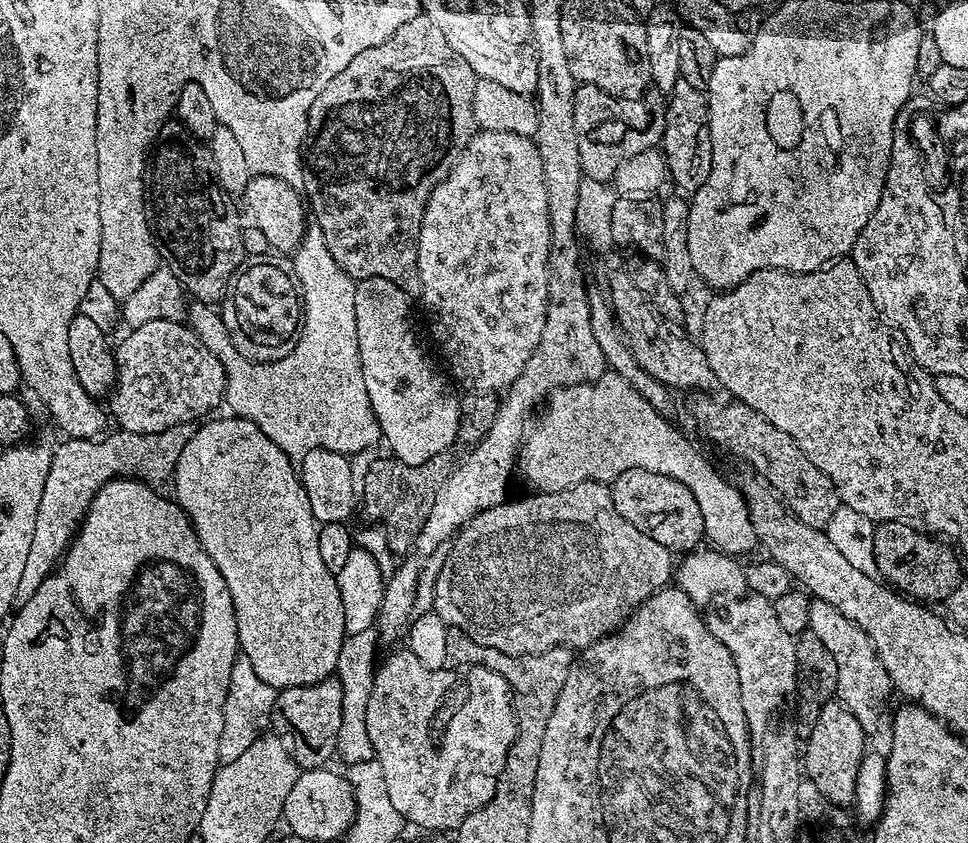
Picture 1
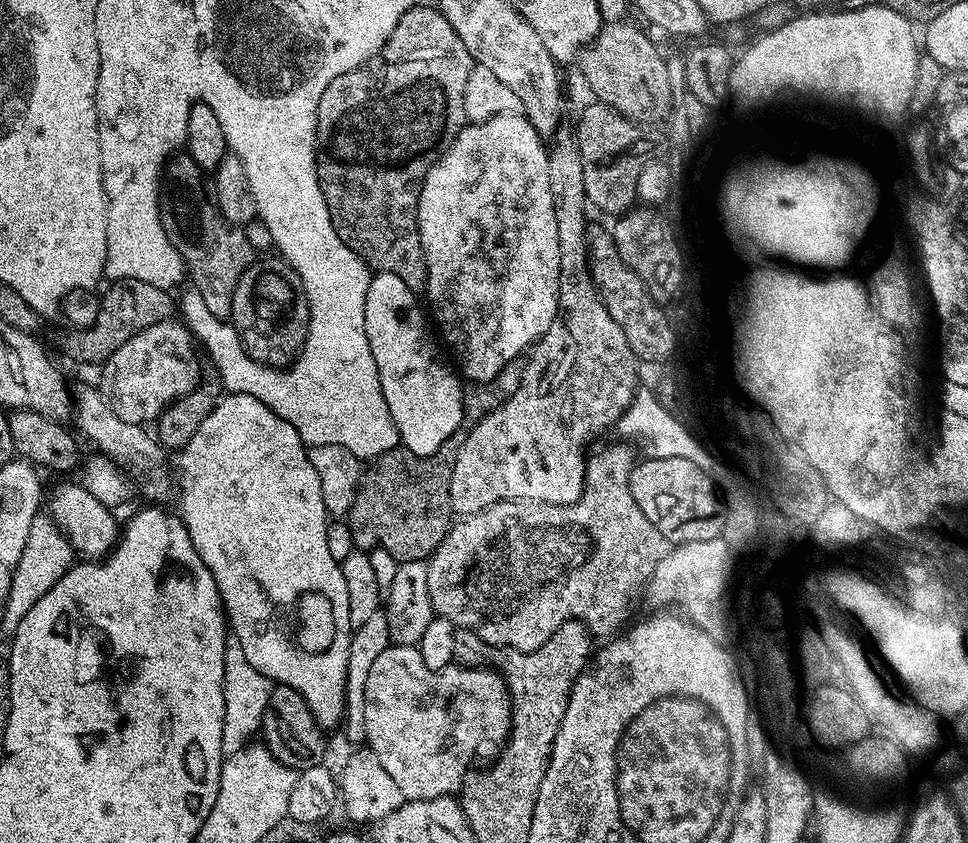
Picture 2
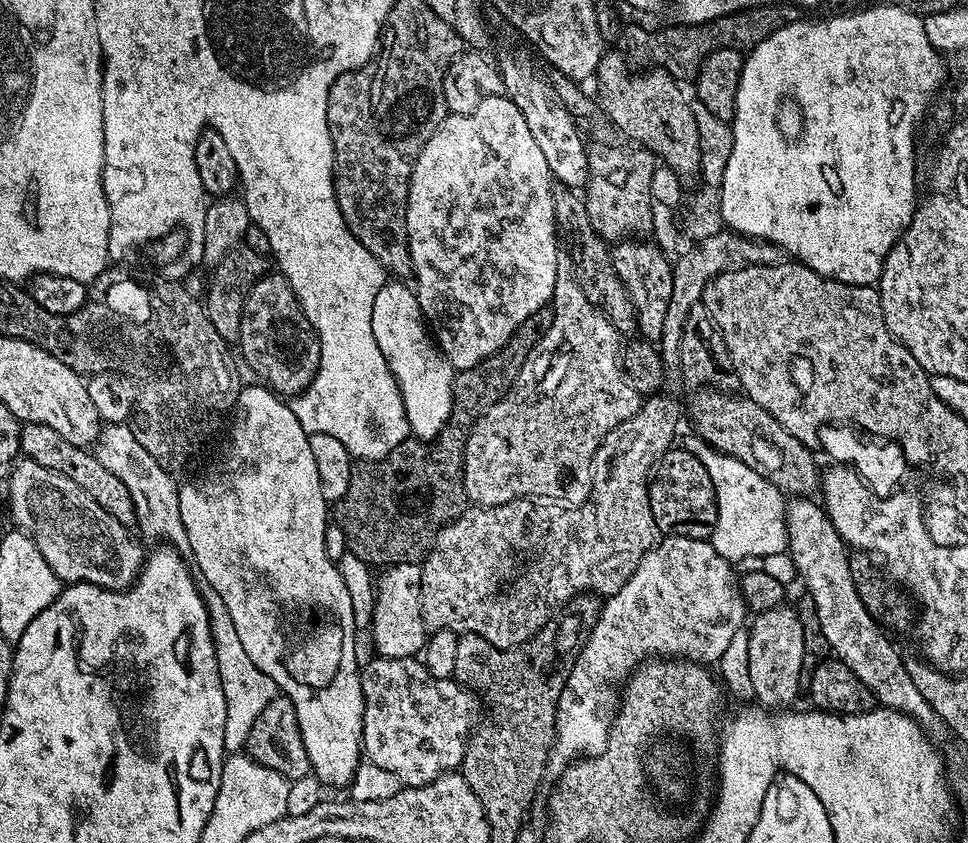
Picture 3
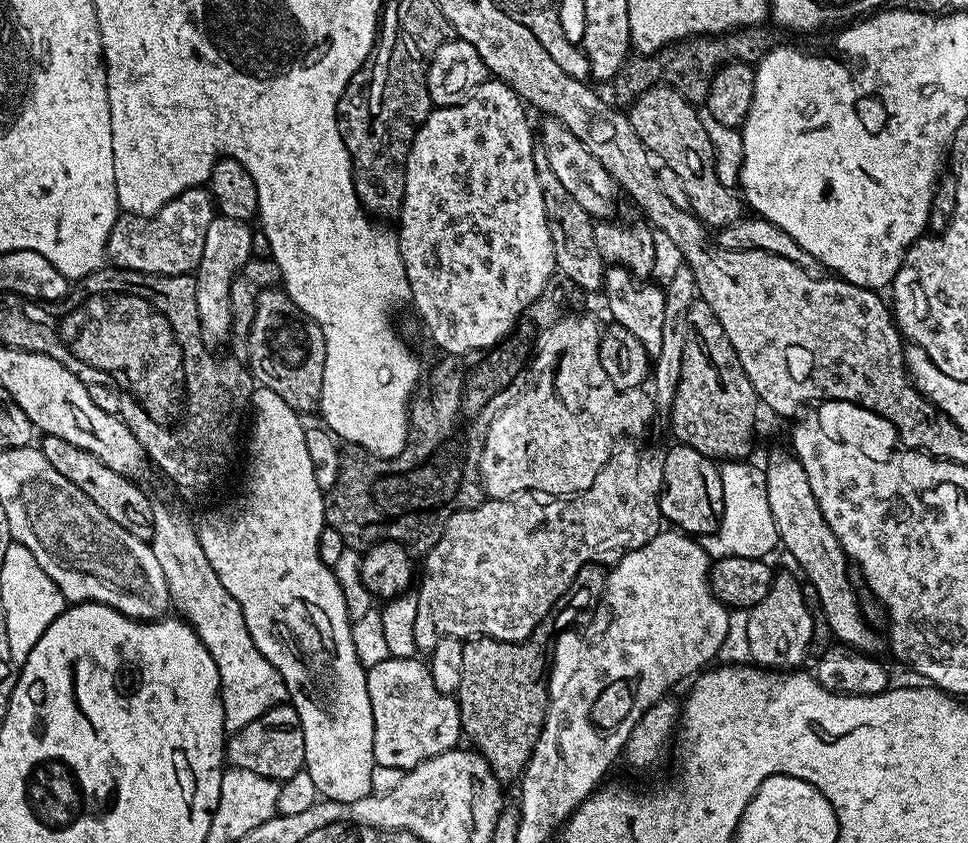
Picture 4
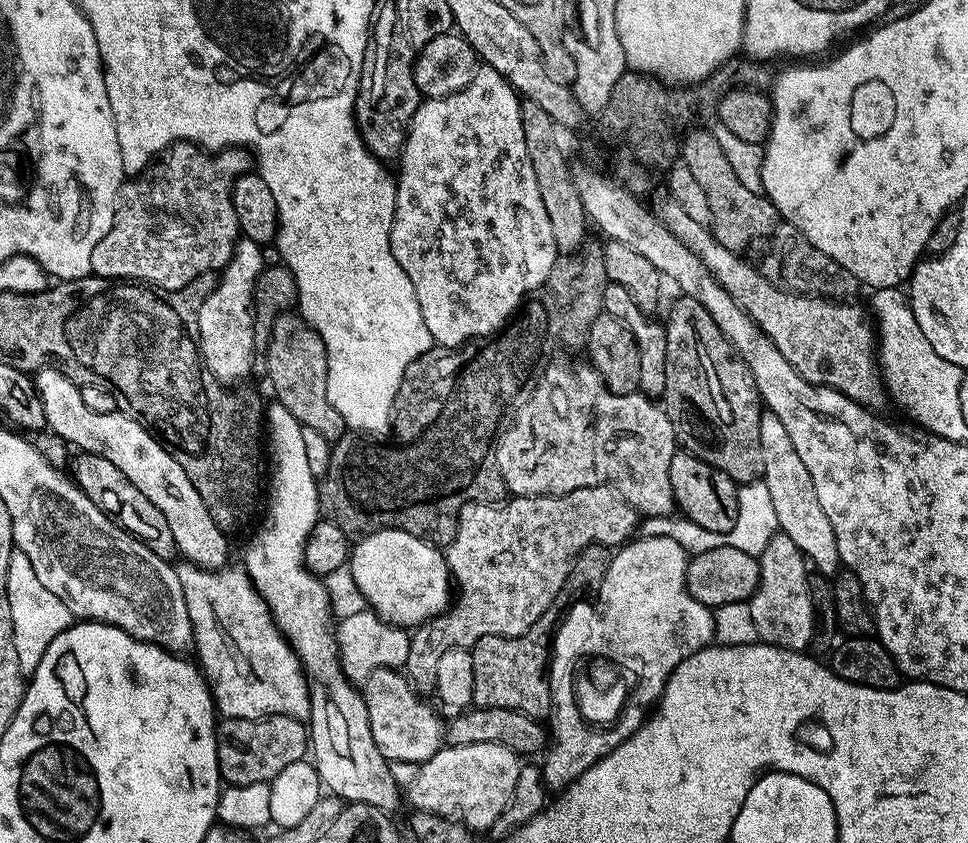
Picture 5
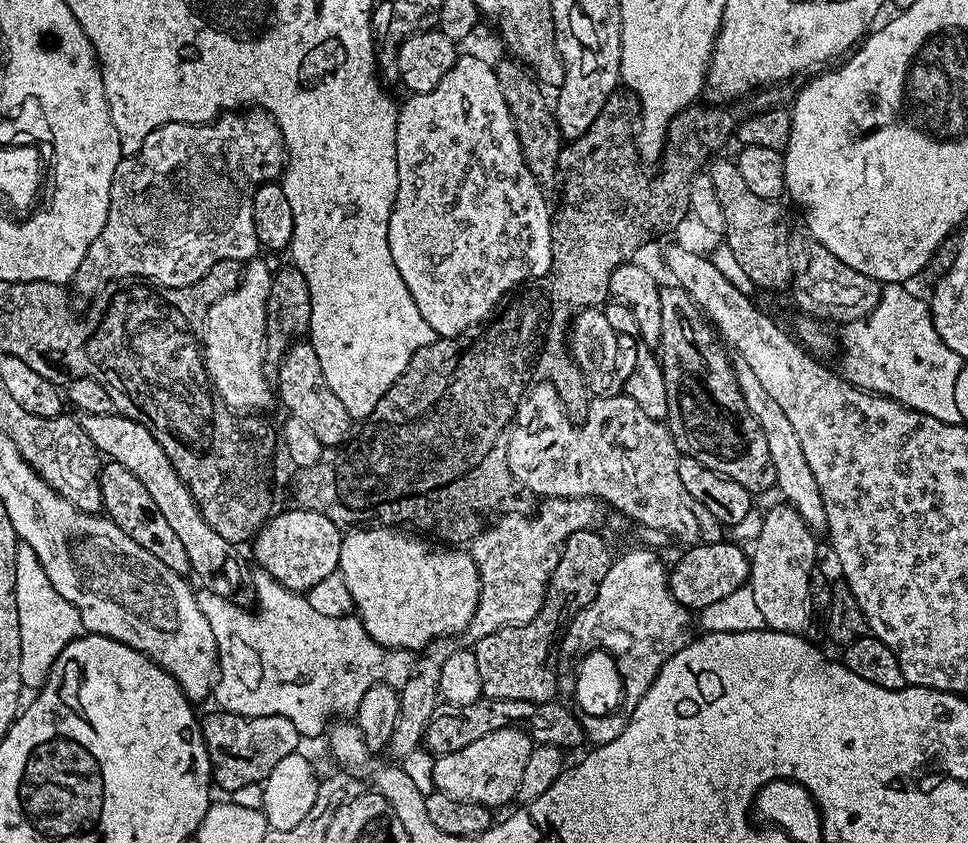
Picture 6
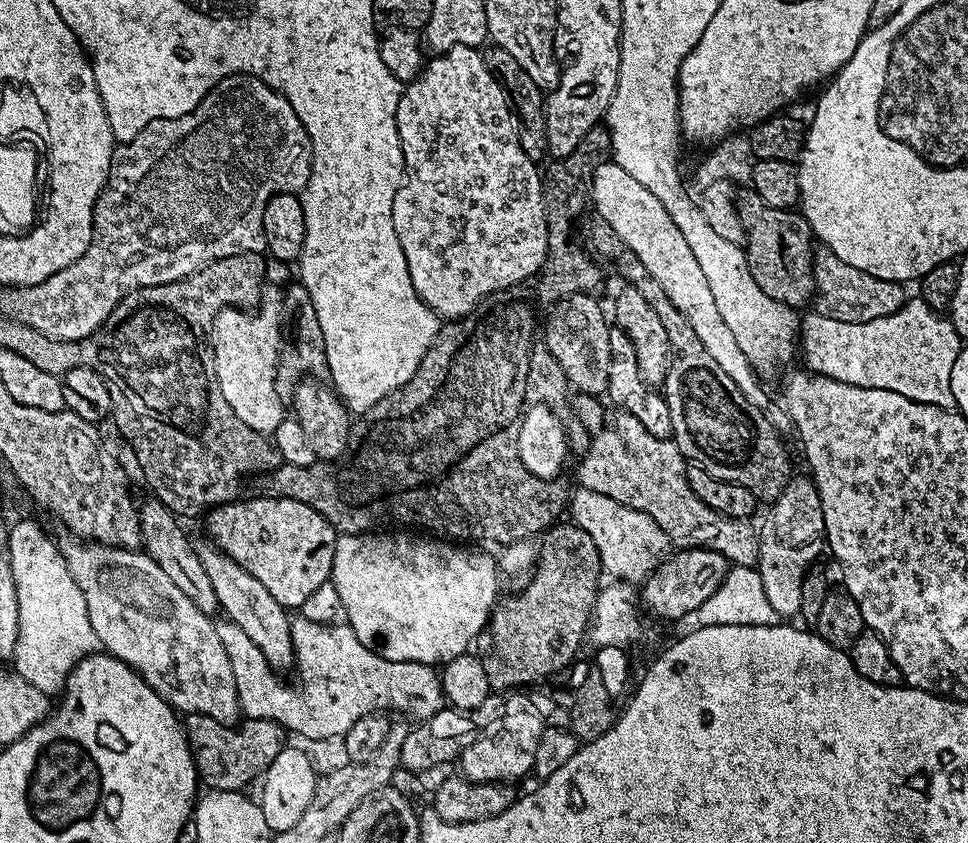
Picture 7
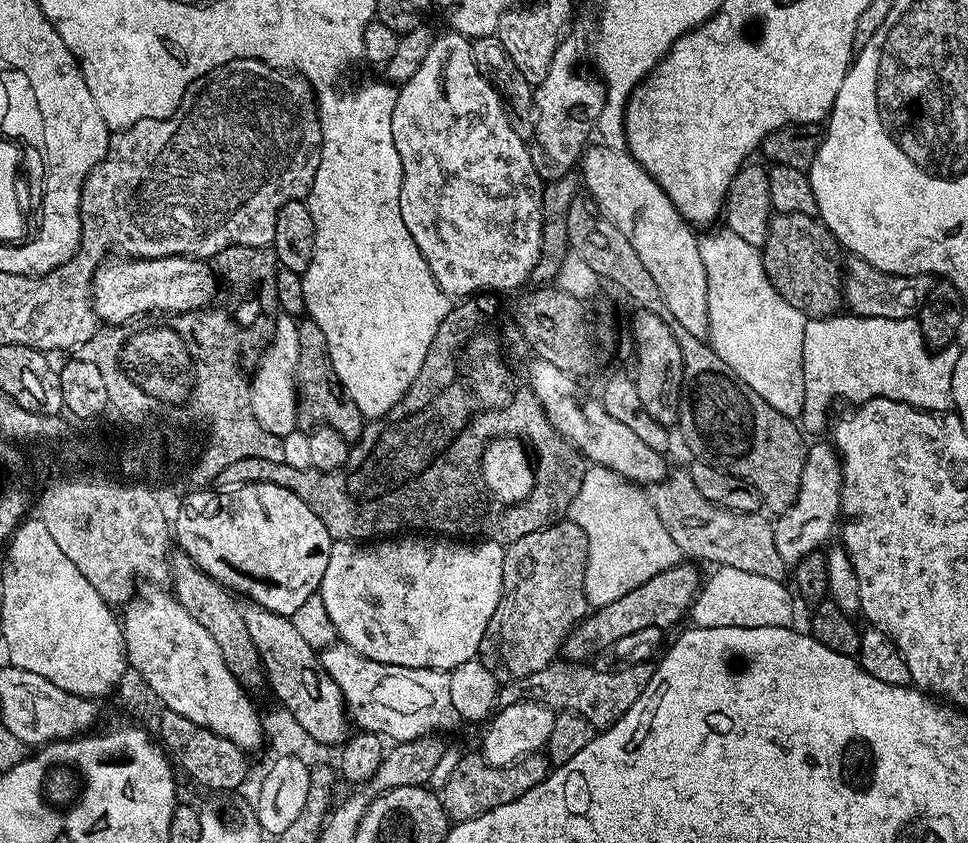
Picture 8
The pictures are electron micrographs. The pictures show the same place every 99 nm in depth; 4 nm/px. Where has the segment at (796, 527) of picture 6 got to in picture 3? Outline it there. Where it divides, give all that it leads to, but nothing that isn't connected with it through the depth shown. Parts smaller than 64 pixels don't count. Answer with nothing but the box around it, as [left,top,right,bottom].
[747,606,806,710]

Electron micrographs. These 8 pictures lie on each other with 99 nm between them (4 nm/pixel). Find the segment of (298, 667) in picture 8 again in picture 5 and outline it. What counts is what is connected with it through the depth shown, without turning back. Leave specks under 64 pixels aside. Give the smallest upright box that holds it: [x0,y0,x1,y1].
[35,366,229,570]

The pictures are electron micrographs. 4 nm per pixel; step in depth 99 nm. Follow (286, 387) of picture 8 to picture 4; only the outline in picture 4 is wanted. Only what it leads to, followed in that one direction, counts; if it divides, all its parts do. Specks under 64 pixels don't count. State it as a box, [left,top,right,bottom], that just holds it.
[196,214,253,350]

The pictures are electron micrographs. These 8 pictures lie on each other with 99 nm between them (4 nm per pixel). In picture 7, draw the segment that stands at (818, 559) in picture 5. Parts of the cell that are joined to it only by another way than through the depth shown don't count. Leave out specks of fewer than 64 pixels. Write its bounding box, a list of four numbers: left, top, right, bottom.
[590,162,793,434]

